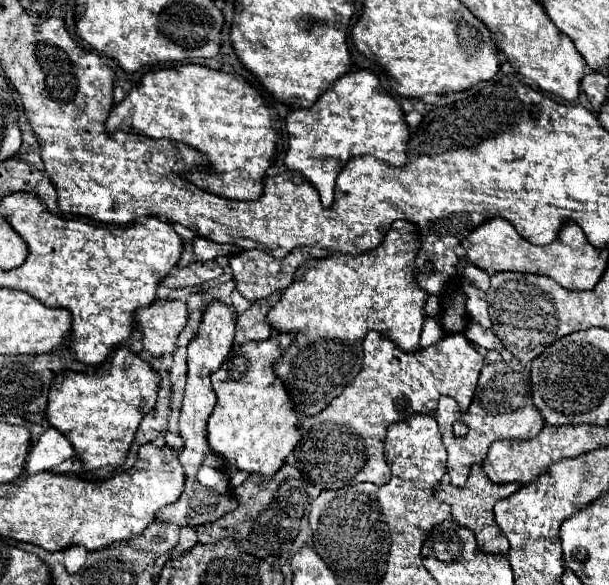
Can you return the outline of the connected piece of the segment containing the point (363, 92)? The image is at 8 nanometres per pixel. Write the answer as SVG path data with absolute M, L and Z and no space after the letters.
M369 69L345 73L315 101L313 107L291 111L285 123L289 131L285 165L313 183L325 207L333 203L335 177L349 159L357 155L375 155L395 167L407 163L409 127L405 123L405 113L399 103L381 89L377 75Z

